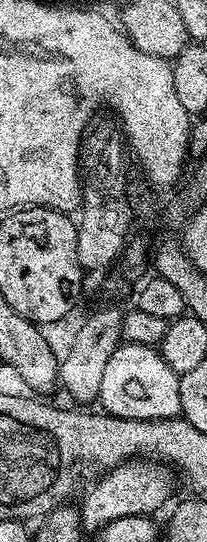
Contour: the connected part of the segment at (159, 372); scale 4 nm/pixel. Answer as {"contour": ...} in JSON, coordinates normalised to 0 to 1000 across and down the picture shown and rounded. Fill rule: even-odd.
{"contour":[[[589,631],[522,664],[469,744],[575,775],[831,775],[879,756],[870,708],[865,688],[792,668],[758,640]]]}

